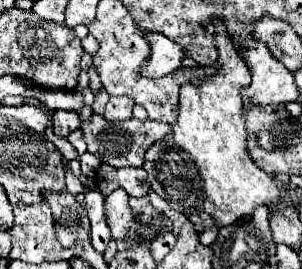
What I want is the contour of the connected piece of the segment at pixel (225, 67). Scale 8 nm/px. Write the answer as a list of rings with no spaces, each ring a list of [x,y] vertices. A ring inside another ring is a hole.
[[[212,18],[214,22],[214,44],[218,48],[218,72],[198,84],[186,82],[180,88],[178,100],[178,120],[172,124],[172,130],[158,142],[154,142],[144,156],[144,170],[150,178],[152,190],[162,196],[176,212],[186,214],[198,232],[204,232],[212,226],[228,226],[240,220],[242,216],[250,216],[260,204],[276,208],[276,200],[280,200],[280,190],[270,174],[260,170],[246,152],[246,124],[242,116],[242,88],[250,82],[250,70],[232,40],[228,38],[226,26]]]

